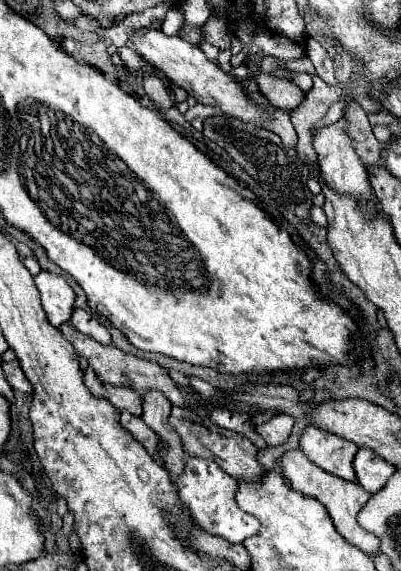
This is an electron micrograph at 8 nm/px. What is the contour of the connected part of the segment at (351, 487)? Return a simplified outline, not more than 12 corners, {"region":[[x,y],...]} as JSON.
{"region":[[299,448],[279,458],[297,492],[313,496],[349,544],[379,552],[359,528],[371,498],[357,482],[325,472]]}

